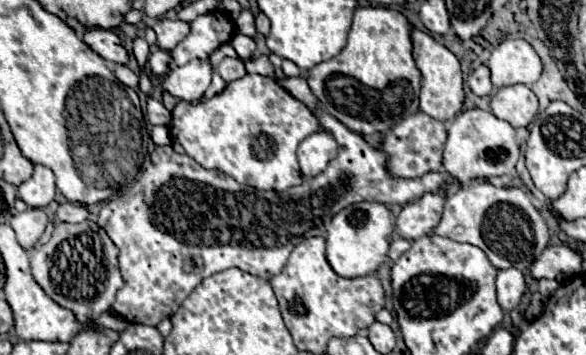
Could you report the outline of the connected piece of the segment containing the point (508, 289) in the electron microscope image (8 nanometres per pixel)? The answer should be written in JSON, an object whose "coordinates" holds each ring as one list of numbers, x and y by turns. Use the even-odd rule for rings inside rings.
{"coordinates":[[511,267,507,271,497,273,497,301,503,309,511,311,521,303,525,293,525,277,519,269]]}

